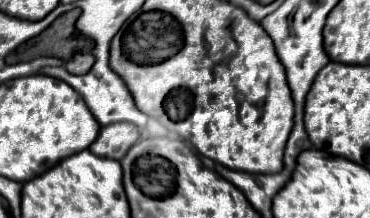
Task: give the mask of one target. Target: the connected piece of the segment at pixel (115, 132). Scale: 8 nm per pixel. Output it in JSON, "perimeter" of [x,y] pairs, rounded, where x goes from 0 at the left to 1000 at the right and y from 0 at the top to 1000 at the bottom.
{"perimeter":[[[319,560],[281,578],[243,670],[243,697],[276,725],[330,734],[330,716],[346,697],[346,679],[373,642],[373,587],[351,560]]]}

